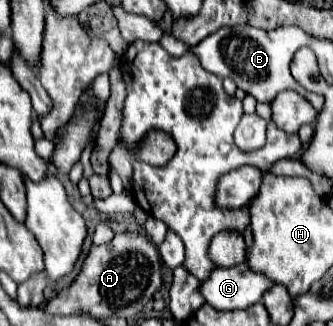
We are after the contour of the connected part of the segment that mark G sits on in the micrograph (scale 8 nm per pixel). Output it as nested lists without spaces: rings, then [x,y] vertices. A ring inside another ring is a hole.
[[[244,262],[234,268],[214,268],[206,280],[202,280],[198,292],[206,304],[218,310],[240,310],[262,300],[262,294],[272,282],[252,272]]]

